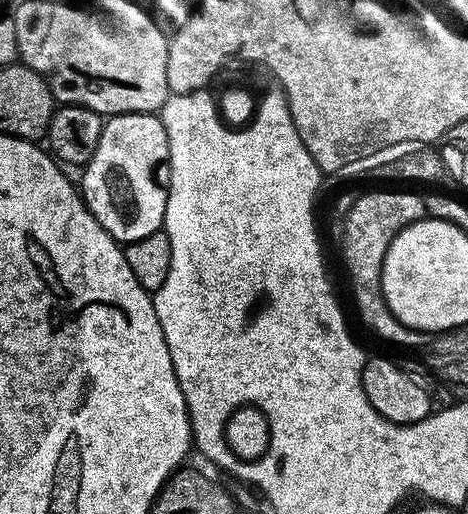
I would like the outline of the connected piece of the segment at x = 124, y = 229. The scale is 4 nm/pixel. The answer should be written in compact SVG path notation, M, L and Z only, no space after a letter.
M133 112L110 116L103 124L101 141L93 157L82 168L81 194L95 220L115 242L126 245L157 233L163 225L167 189L159 183L159 166L169 157L169 137L158 114Z

